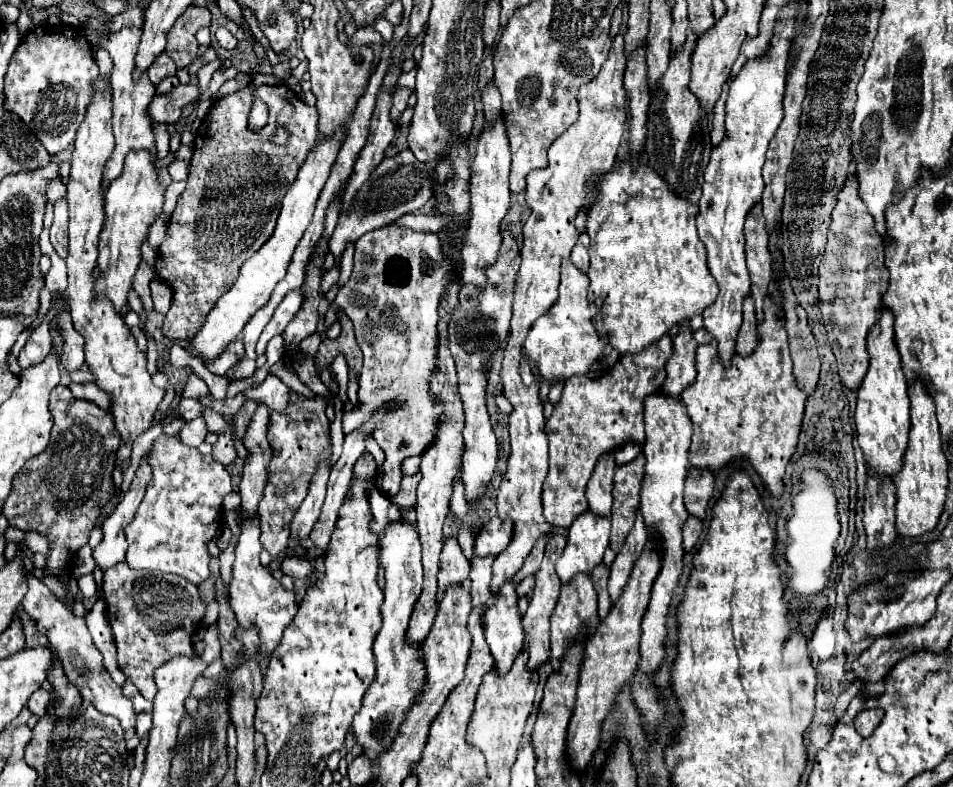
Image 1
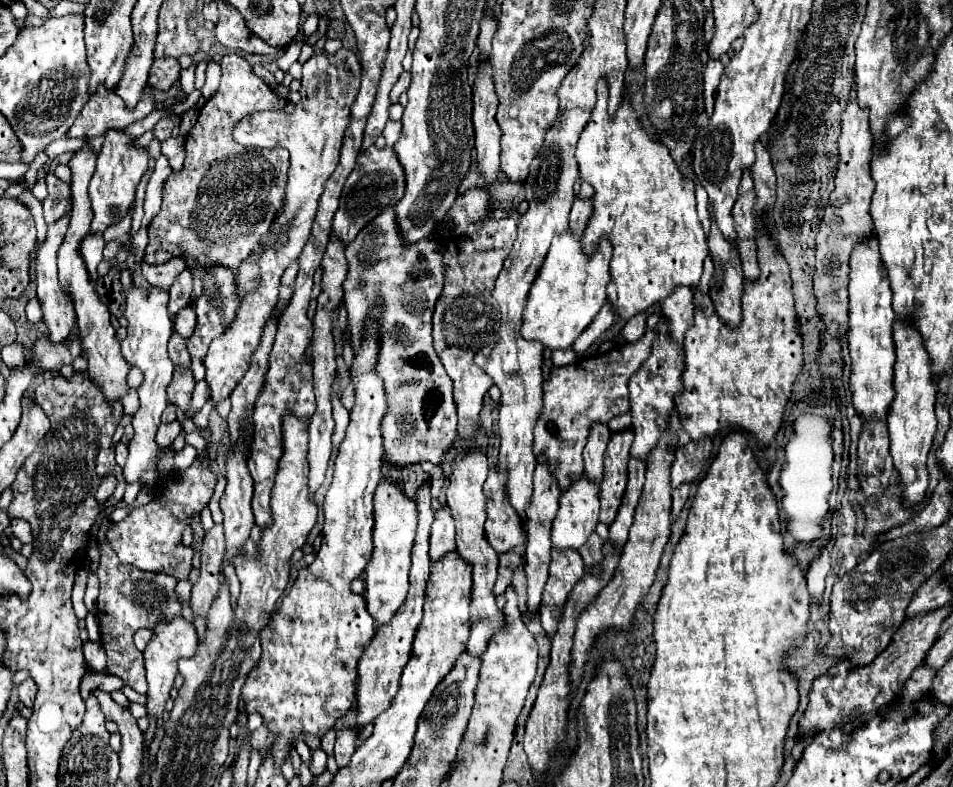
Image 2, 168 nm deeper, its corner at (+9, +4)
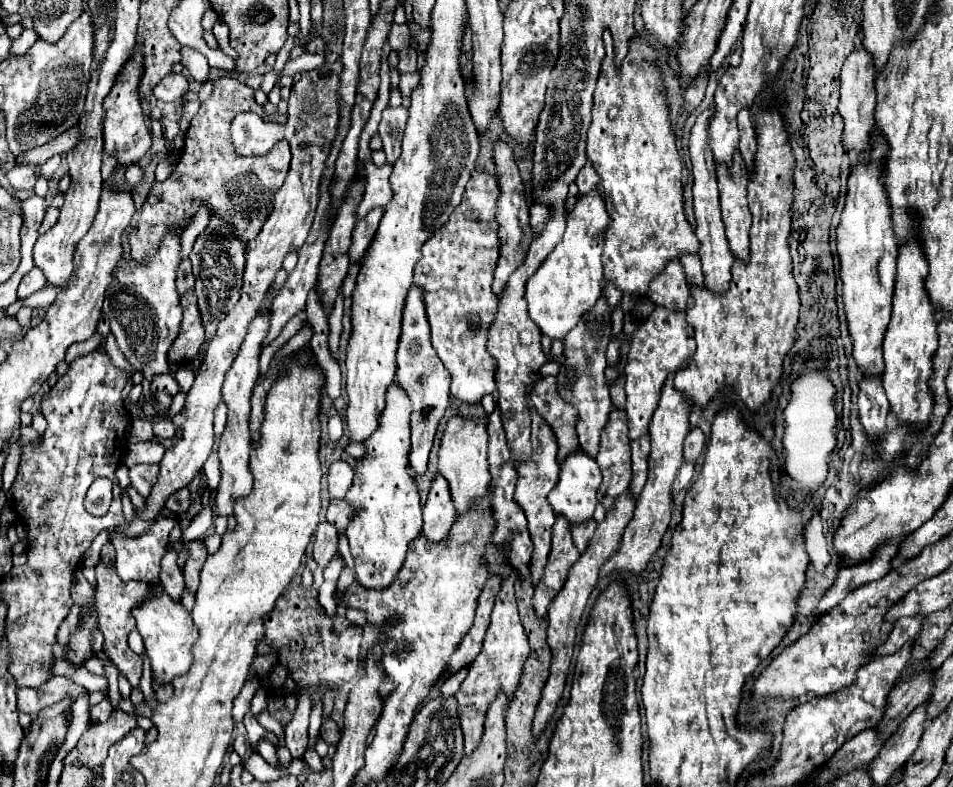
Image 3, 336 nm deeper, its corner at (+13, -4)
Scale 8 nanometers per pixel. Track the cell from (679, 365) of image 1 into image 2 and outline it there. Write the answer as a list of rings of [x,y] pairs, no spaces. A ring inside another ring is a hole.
[[[675,287],[673,293],[661,301],[661,311],[671,323],[671,335],[683,341],[683,333],[691,327],[691,315],[695,313],[693,289]]]

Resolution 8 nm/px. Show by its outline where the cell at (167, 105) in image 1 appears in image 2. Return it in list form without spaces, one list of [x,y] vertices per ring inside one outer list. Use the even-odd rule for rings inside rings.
[[[99,89],[95,97],[89,97],[85,109],[67,131],[67,137],[97,137],[103,135],[107,129],[123,129],[143,119],[153,107],[155,103],[151,101],[151,97],[145,95],[135,111],[129,111],[113,91]]]

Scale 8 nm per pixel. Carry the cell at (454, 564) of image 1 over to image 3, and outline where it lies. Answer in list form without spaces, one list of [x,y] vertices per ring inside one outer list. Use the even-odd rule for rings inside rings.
[[[437,473],[435,481],[429,489],[425,509],[423,509],[423,535],[427,537],[427,541],[431,541],[431,543],[443,541],[443,537],[447,537],[455,517],[457,517],[457,513],[455,513],[455,507],[451,501],[449,485]]]

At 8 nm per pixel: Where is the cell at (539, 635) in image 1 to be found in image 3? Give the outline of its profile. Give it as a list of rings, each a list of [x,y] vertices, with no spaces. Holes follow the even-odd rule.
[[[533,411],[531,417],[533,417],[533,431],[531,431],[533,457],[529,461],[517,465],[519,481],[517,481],[517,489],[515,489],[515,501],[525,511],[525,517],[529,521],[529,533],[531,533],[533,545],[535,545],[529,571],[531,571],[533,585],[537,585],[539,577],[543,575],[543,569],[547,565],[547,557],[549,557],[549,549],[551,549],[551,529],[553,529],[553,523],[555,523],[555,515],[551,513],[547,493],[555,487],[555,481],[559,481],[559,463],[555,459],[557,443],[555,443],[553,431],[549,429],[549,425],[545,425],[545,421],[535,411]]]

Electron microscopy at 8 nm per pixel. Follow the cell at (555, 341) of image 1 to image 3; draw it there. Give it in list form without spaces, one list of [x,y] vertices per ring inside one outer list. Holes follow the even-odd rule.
[[[597,189],[577,197],[577,205],[567,217],[567,229],[559,245],[527,281],[527,313],[539,327],[541,335],[547,335],[551,341],[563,341],[565,335],[579,323],[579,317],[583,317],[583,313],[587,313],[587,309],[591,309],[601,297],[603,233],[607,231],[609,223],[609,213],[605,211]]]

